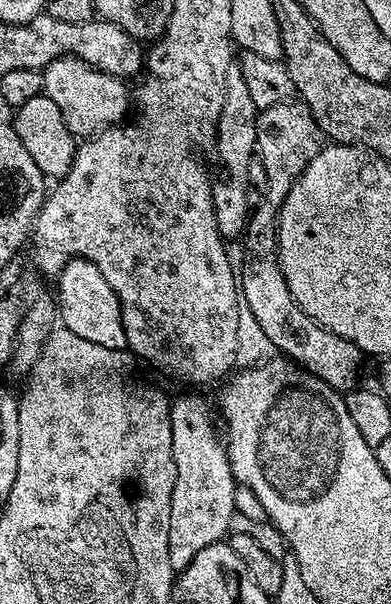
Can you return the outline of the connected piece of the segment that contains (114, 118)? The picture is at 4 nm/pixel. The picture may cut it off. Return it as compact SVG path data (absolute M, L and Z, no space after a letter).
M61 56L54 60L42 72L42 91L45 96L52 98L60 109L64 118L64 126L76 138L89 138L102 131L103 128L113 128L127 119L126 111L132 108L132 96L126 93L126 88L119 77L102 72L98 68L91 68L90 65L78 60L75 56Z

